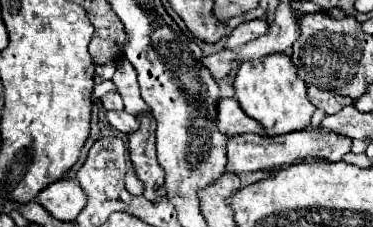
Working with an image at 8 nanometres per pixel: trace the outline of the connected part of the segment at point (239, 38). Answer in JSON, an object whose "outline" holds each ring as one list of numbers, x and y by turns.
{"outline":[[254,19,254,21,246,21,242,25,238,25,232,35,226,39,226,49,236,49,238,45,244,45,260,35,264,35,268,29,266,21,264,19]]}

